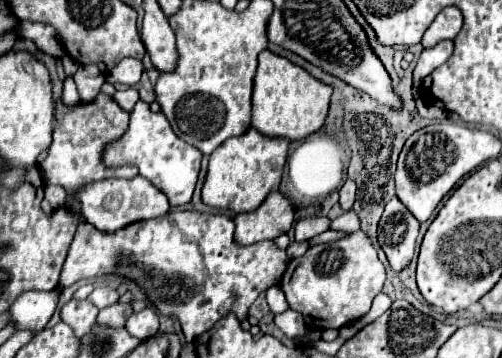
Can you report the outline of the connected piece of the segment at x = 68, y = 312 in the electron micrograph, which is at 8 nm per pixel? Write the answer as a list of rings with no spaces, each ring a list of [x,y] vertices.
[[[71,299],[67,305],[63,305],[61,319],[63,319],[63,323],[67,323],[75,329],[77,337],[83,337],[83,333],[87,333],[87,329],[91,329],[91,325],[95,323],[97,313],[99,313],[99,309],[89,299],[83,299],[83,301]]]

